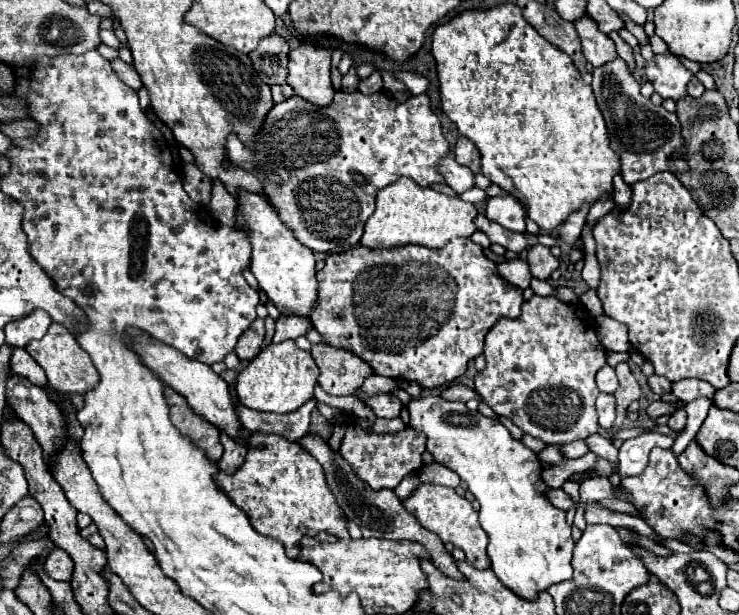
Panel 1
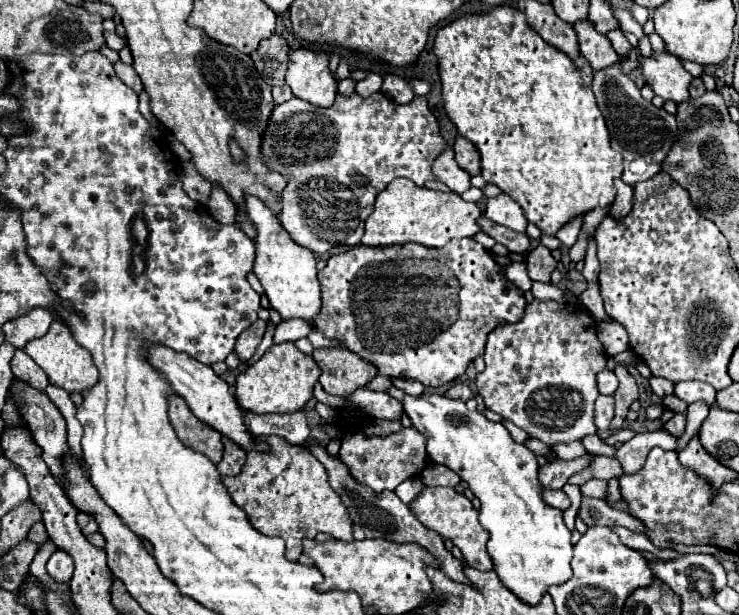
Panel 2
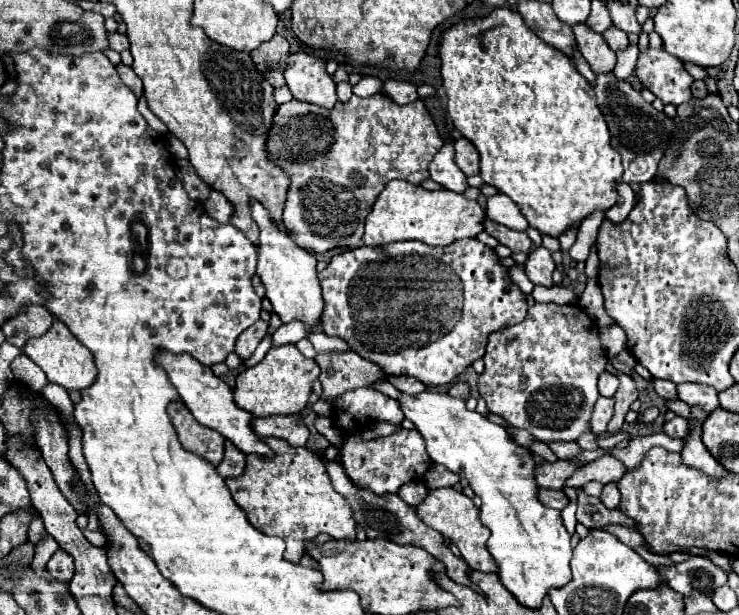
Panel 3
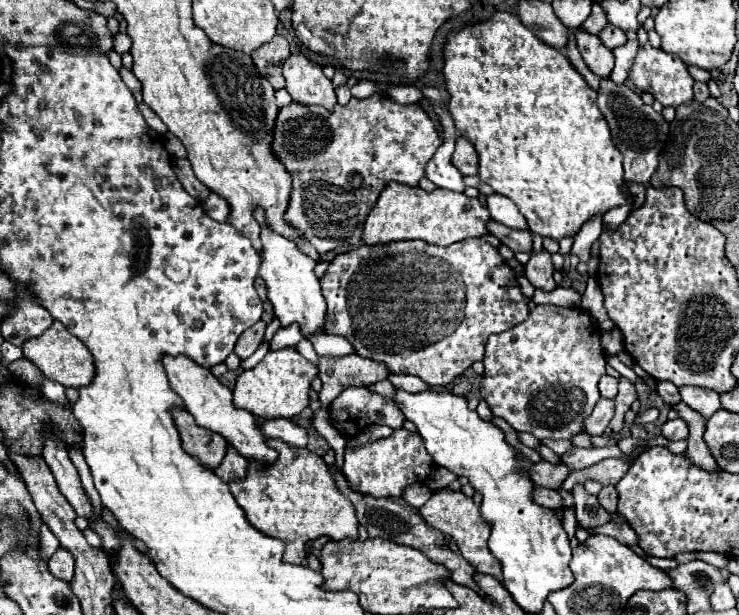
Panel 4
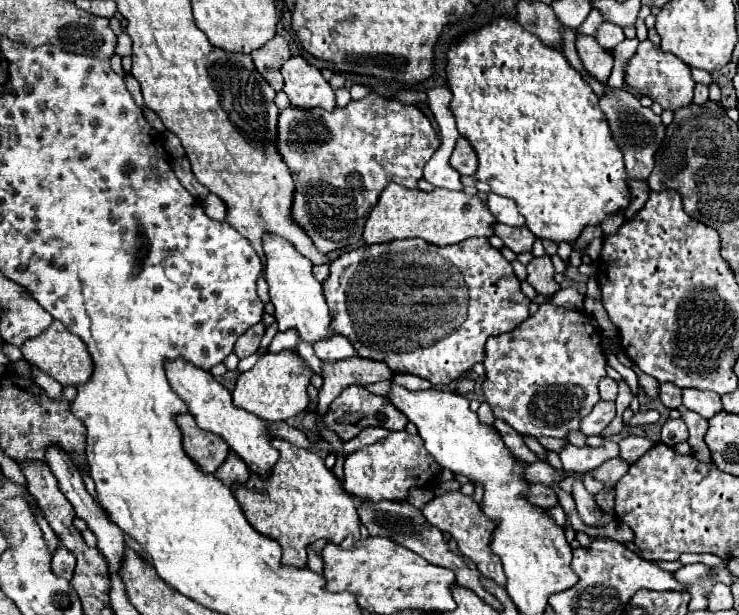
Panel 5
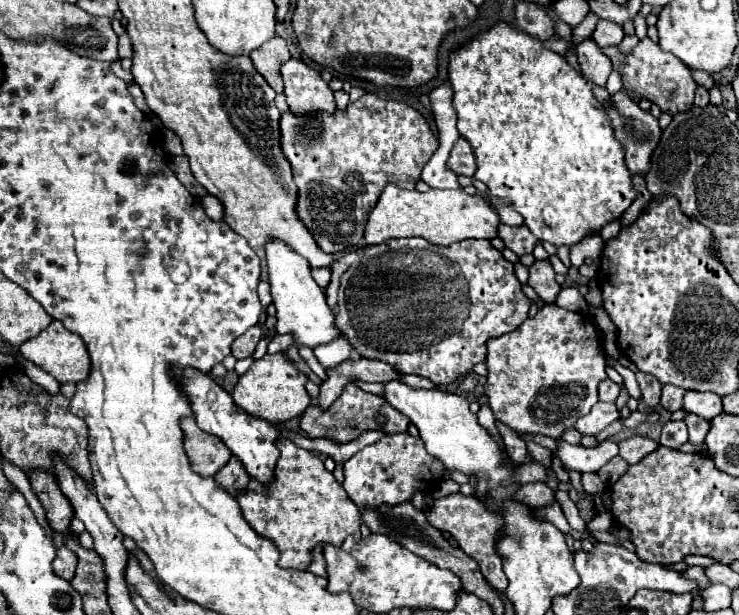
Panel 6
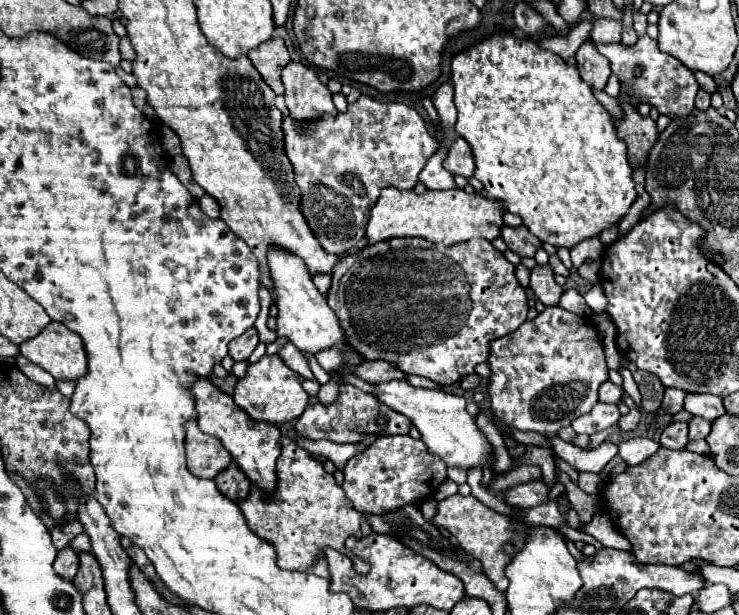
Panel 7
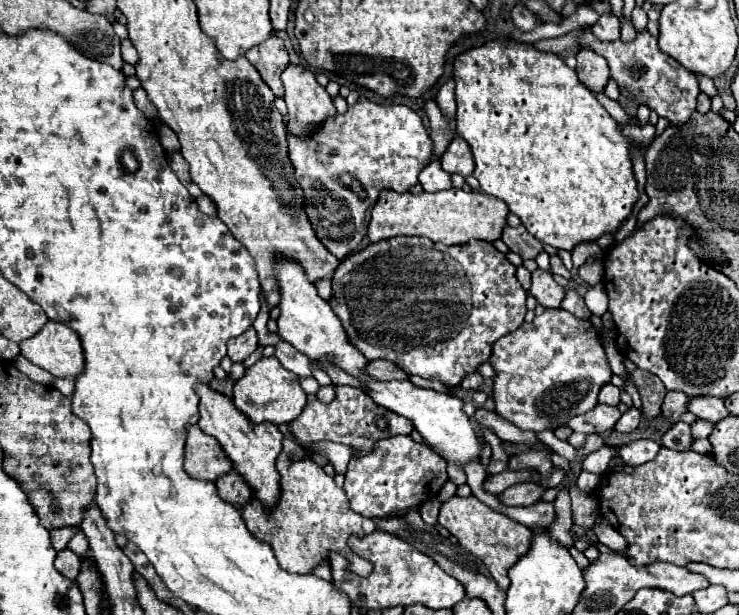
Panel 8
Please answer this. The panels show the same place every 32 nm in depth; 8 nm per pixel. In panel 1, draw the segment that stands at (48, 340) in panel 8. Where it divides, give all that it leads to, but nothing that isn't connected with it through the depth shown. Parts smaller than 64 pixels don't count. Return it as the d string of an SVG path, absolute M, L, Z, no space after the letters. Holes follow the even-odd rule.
M52 322L46 336L40 340L32 340L26 346L26 352L42 366L48 376L48 384L64 394L84 394L98 384L98 370L92 364L90 354L80 348L74 334L64 324Z

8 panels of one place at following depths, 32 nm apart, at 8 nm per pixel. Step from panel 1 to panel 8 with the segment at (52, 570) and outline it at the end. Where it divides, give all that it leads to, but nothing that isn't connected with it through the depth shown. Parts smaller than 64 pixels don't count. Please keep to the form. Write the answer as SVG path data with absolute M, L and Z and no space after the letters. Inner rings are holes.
M62 550L62 552L58 552L58 556L56 556L56 570L62 574L62 576L66 576L66 578L76 578L78 576L78 572L80 572L80 568L82 568L82 558L78 556L78 554L74 554L72 550Z

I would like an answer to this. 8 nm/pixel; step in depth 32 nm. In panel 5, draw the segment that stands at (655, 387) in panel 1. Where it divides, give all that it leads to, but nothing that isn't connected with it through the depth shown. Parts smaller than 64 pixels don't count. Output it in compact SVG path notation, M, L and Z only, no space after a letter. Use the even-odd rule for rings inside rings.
M662 384L660 400L668 410L676 410L682 404L682 388L676 388L674 384Z

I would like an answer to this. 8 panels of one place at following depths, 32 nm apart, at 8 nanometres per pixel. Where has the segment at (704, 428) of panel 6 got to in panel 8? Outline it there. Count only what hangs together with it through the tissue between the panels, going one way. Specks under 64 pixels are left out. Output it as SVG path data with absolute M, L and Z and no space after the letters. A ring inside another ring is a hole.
M696 420L692 424L692 436L694 438L708 438L714 430L714 424L712 422L706 422L706 420Z

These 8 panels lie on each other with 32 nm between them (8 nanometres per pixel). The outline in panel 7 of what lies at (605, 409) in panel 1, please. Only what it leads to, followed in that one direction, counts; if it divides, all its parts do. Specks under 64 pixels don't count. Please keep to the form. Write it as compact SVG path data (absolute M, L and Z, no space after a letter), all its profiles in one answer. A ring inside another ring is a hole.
M598 402L592 412L584 414L584 416L578 416L576 420L572 420L572 428L574 432L578 434L594 434L594 432L602 432L610 426L614 426L620 418L620 412L618 412L618 406L616 404L604 404L604 402Z

